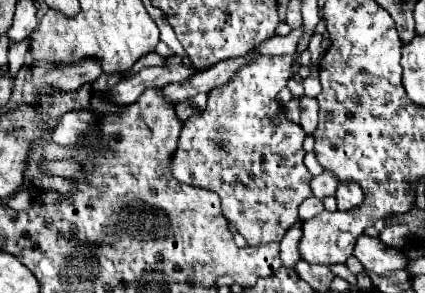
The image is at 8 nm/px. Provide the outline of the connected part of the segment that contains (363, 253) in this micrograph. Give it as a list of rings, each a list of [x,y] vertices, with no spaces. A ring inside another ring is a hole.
[[[359,236],[353,256],[363,264],[365,270],[371,270],[375,274],[387,274],[393,270],[405,270],[407,256],[401,250],[385,246],[379,238],[371,236]]]

